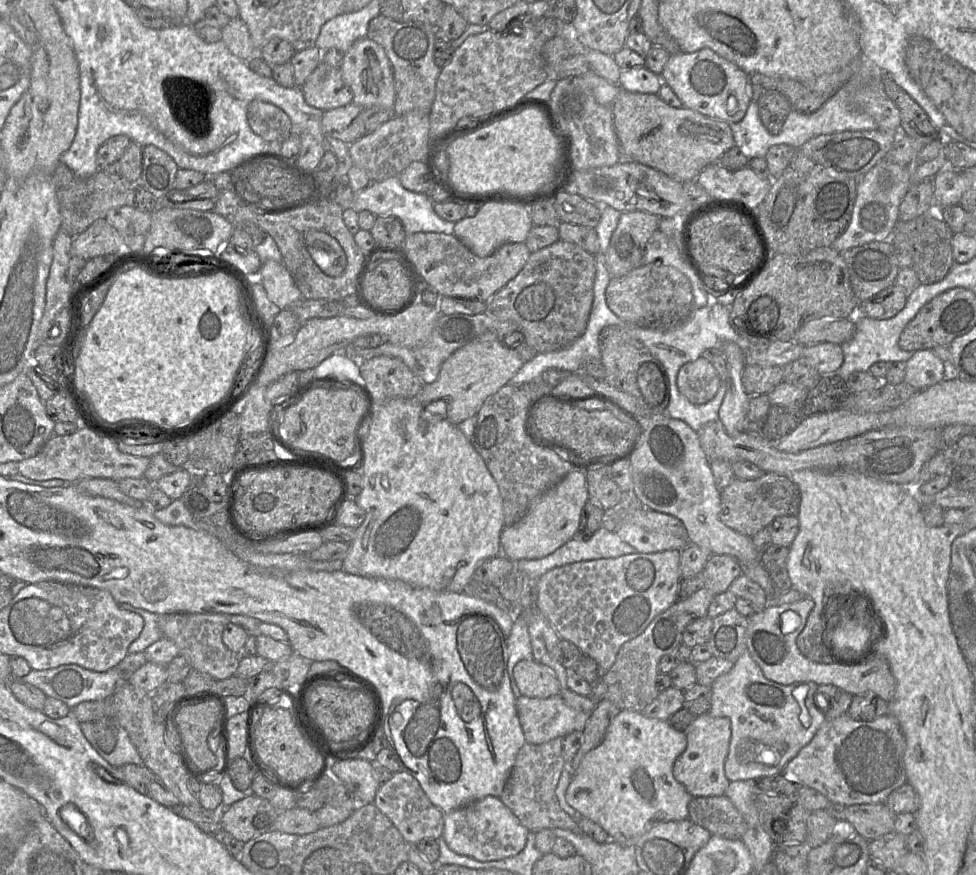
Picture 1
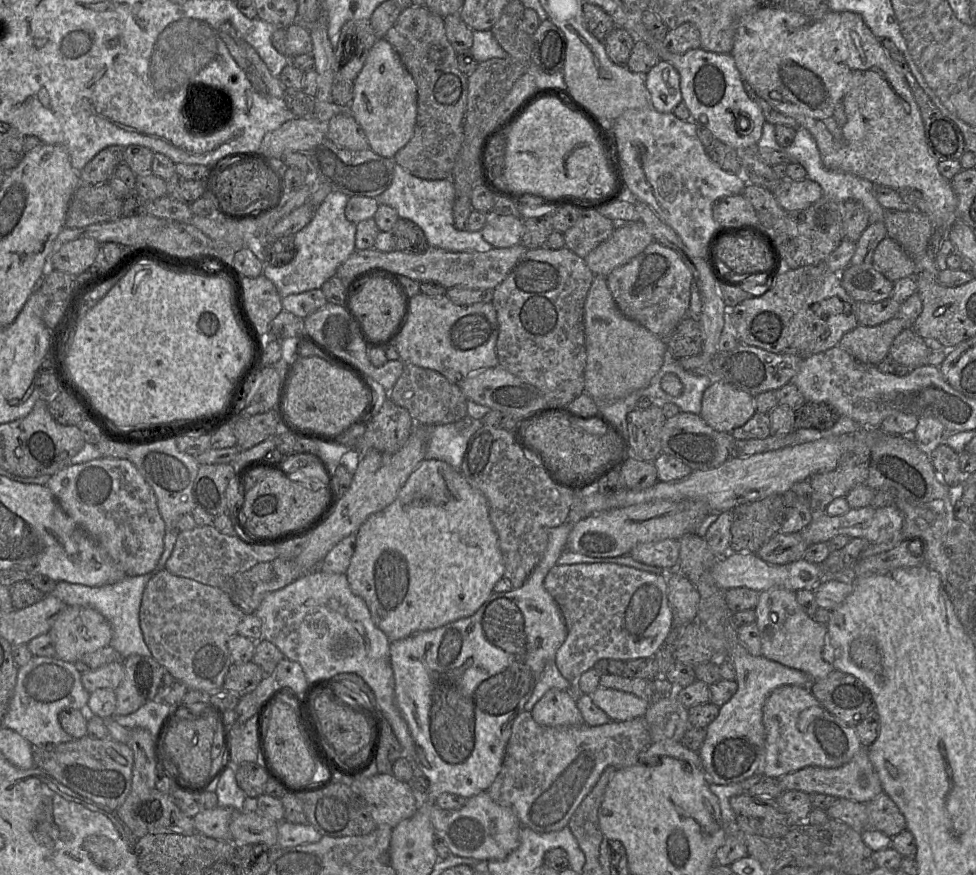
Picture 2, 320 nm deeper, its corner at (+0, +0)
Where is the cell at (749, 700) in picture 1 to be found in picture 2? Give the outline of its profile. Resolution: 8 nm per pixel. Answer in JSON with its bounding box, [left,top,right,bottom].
[762,685,863,778]

